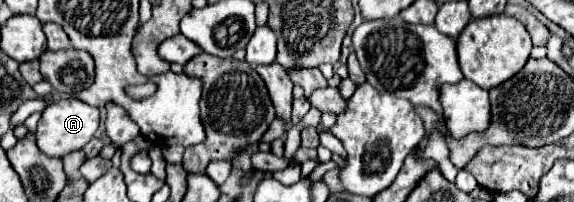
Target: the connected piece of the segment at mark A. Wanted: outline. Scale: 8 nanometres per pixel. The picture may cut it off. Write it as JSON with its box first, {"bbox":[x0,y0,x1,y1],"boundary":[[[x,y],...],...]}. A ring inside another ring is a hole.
{"bbox":[36,99,100,157],"boundary":[[[62,99],[62,101],[54,101],[50,103],[40,121],[38,121],[38,129],[36,129],[36,139],[38,139],[38,147],[42,153],[50,155],[50,157],[64,157],[68,153],[80,151],[96,133],[100,123],[100,111],[84,101],[78,99]]]}

